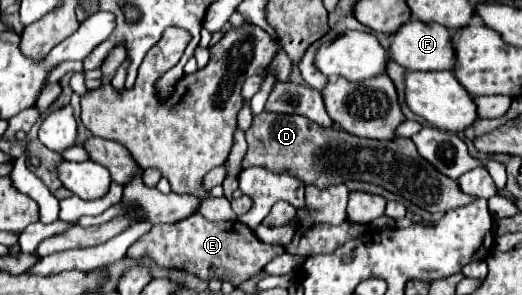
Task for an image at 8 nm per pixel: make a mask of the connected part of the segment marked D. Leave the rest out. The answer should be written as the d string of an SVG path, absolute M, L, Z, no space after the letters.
M275 112L253 116L253 124L245 132L245 138L249 148L241 162L241 171L249 166L265 166L273 172L287 170L303 180L303 184L313 184L317 188L327 188L347 180L365 180L401 194L427 212L443 214L477 200L469 194L465 196L455 180L443 176L423 160L411 140L367 140L343 130L321 128L305 116Z

